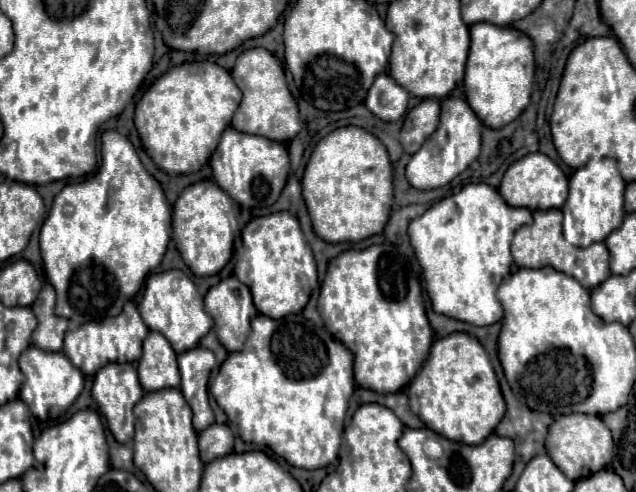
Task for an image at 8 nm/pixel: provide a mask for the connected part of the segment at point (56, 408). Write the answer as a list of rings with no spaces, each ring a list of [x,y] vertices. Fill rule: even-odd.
[[[30,346],[22,352],[18,364],[22,374],[26,376],[24,386],[20,390],[20,398],[40,420],[56,420],[60,414],[64,414],[70,404],[78,398],[84,386],[84,374],[76,370],[76,366],[72,366],[72,362],[68,362],[62,352],[46,352],[38,346]]]

